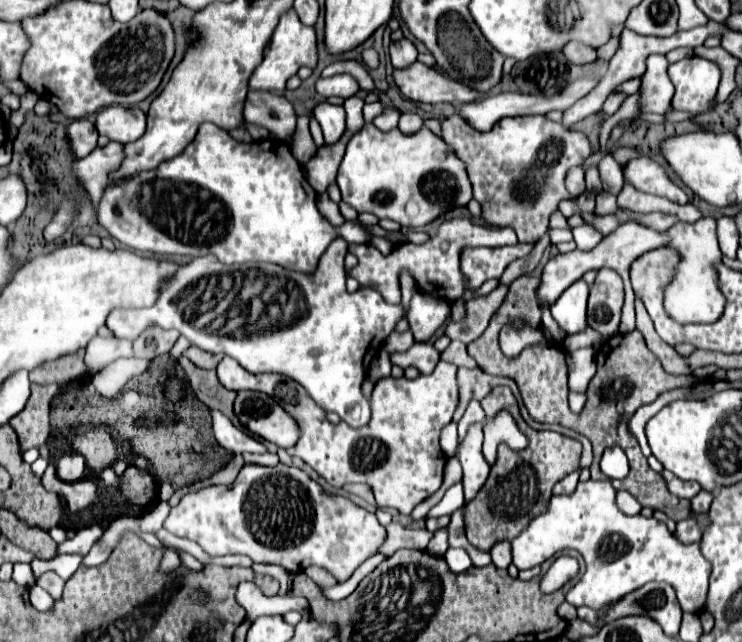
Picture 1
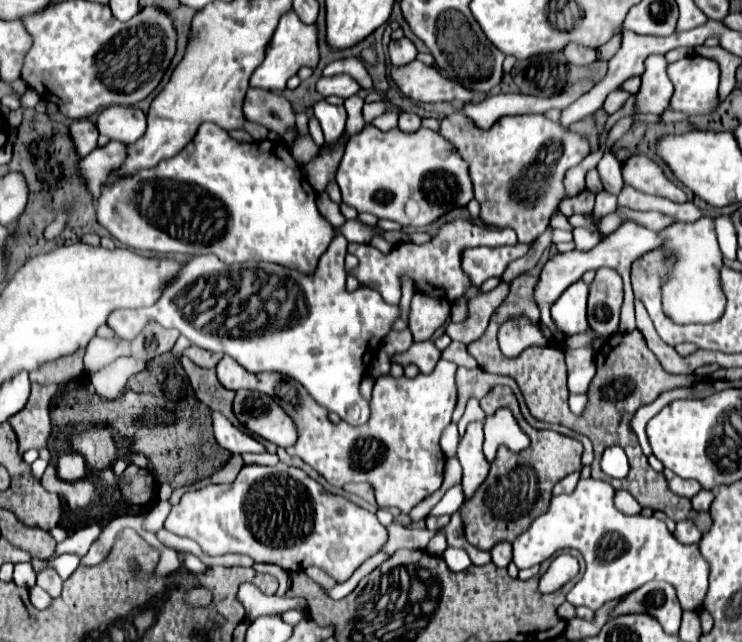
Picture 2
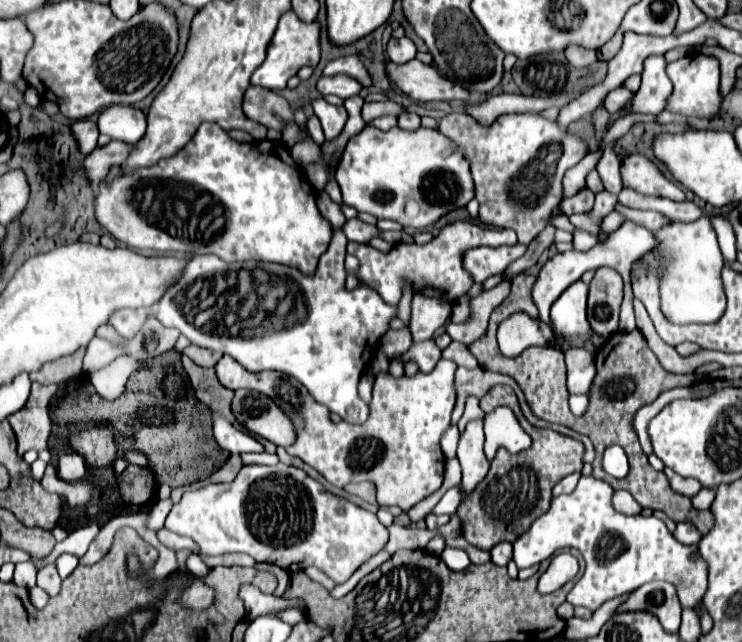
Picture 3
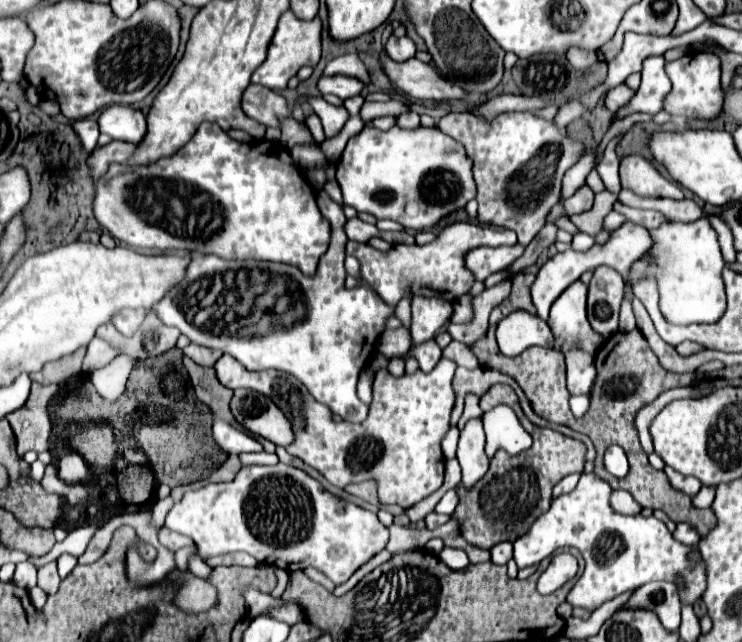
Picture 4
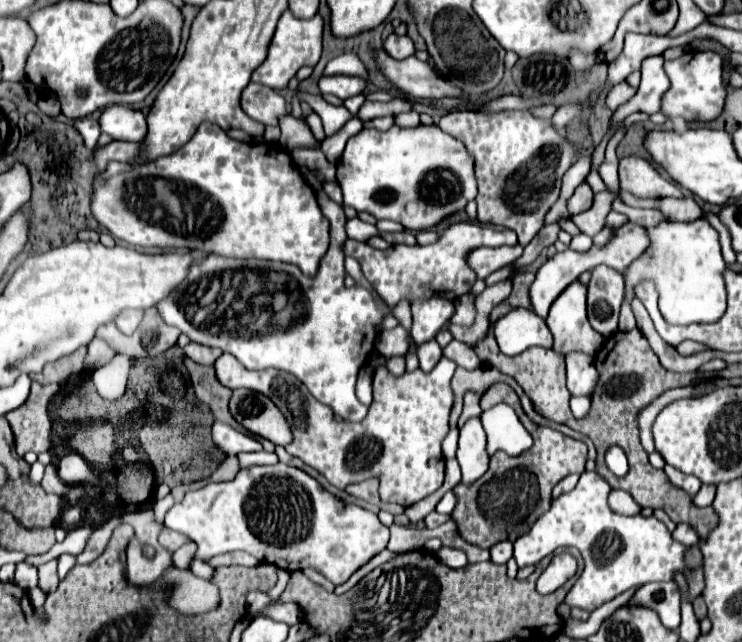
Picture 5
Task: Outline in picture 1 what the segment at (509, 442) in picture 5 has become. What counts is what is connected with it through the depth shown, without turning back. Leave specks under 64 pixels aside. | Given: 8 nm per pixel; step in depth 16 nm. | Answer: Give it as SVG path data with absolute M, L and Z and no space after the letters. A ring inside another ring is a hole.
M500 410L496 416L486 418L484 426L484 458L488 464L494 464L496 460L496 448L500 444L506 444L512 450L524 450L528 446L528 438L520 432L516 420L510 412Z

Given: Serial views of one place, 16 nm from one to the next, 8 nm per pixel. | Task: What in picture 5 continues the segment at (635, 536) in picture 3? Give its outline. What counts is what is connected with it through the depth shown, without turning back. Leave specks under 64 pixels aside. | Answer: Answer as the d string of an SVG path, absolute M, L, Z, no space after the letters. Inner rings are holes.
M584 472L576 484L576 488L568 494L552 500L552 506L546 514L542 514L528 534L520 536L514 542L514 558L520 568L534 566L542 560L542 550L554 550L558 546L576 546L584 558L584 570L570 588L564 598L564 604L576 606L582 610L596 610L604 602L616 598L632 586L640 586L646 582L672 580L676 570L682 570L688 578L690 600L702 594L704 580L702 568L694 572L686 572L684 552L686 546L672 540L668 528L654 516L644 518L636 516L620 516L608 508L608 496L611 487L600 474Z

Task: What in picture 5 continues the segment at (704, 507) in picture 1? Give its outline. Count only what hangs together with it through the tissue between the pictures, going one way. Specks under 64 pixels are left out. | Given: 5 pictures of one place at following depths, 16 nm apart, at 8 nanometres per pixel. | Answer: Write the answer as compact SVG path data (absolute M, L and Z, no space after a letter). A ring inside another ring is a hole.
M702 484L700 492L694 496L694 502L700 504L700 506L710 506L712 500L714 500L714 494L716 494L716 486L714 484Z

